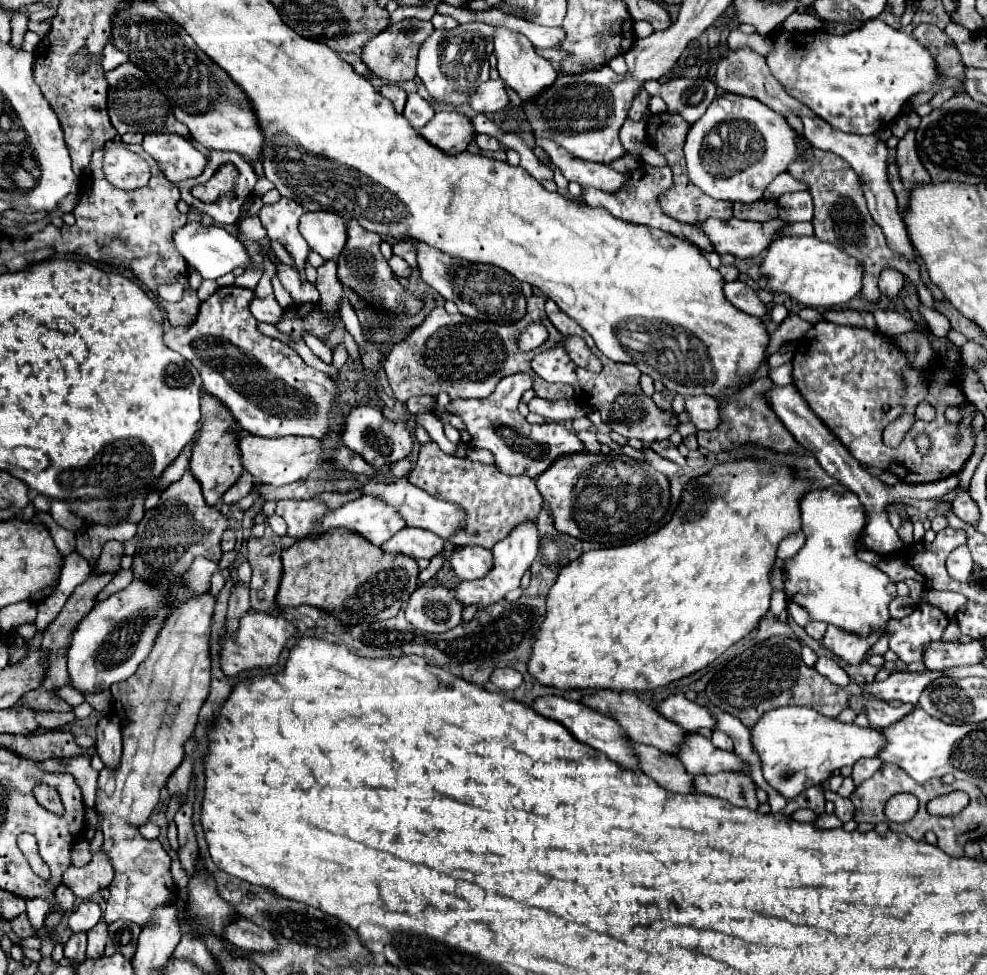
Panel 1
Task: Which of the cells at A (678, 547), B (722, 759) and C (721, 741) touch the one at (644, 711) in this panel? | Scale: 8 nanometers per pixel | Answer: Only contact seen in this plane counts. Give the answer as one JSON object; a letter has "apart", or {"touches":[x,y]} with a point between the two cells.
{"A":{"touches":[617,690]},"B":{"touches":[681,745]},"C":"apart"}

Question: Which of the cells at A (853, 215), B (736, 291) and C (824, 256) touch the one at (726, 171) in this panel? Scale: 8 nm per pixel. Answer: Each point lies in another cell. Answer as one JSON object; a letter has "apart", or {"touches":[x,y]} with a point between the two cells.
{"A":{"touches":[796,159]},"B":"apart","C":"apart"}

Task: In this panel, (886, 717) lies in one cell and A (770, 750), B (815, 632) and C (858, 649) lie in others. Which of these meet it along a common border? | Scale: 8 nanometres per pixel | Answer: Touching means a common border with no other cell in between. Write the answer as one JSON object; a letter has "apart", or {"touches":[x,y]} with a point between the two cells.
{"A":{"touches":[875,727]},"B":"apart","C":"apart"}

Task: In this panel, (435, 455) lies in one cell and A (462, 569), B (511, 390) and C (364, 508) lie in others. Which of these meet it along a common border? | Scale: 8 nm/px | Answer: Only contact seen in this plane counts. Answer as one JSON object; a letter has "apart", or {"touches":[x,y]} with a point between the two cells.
{"A":{"touches":[474,545]},"B":{"touches":[512,475]},"C":"apart"}

